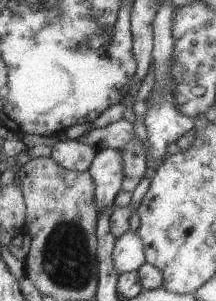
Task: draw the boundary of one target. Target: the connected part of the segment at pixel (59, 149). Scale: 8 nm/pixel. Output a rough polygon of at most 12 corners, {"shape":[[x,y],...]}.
{"shape":[[61,137],[49,157],[65,169],[85,171],[96,150]]}

